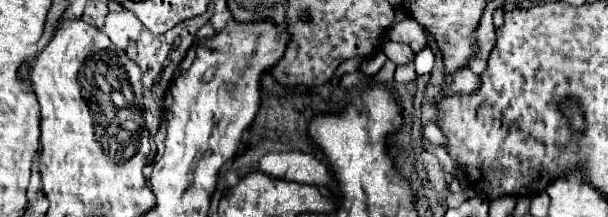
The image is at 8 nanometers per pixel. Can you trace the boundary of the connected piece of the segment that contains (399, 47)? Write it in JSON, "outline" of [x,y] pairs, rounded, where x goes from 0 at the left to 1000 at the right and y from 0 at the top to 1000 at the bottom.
{"outline":[[[637,189],[630,217],[627,217],[627,235],[646,281],[646,290],[673,290],[673,281],[679,281],[683,272],[683,253],[679,253],[679,235],[673,226],[673,217],[666,217],[663,198],[650,198],[650,189]]]}

